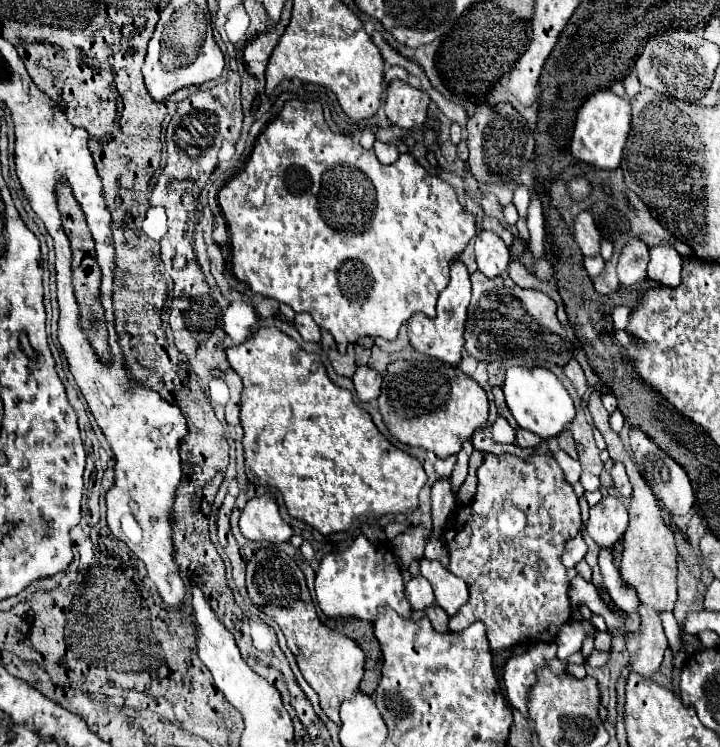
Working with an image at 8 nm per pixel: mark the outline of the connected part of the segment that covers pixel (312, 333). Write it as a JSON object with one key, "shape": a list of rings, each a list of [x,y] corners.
{"shape":[[[298,314],[296,320],[294,320],[294,326],[296,326],[296,330],[300,332],[300,336],[302,336],[306,342],[320,342],[320,328],[318,328],[316,322],[312,320],[312,316],[308,316],[308,314]]]}

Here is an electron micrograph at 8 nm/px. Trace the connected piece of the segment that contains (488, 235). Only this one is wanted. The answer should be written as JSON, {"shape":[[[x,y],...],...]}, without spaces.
{"shape":[[[480,232],[476,236],[476,264],[478,270],[486,278],[496,278],[506,274],[506,266],[510,260],[510,250],[494,232]]]}

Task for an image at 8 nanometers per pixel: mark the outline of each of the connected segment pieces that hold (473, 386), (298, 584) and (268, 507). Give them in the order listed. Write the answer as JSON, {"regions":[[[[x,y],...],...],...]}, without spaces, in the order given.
{"regions":[[[[396,360],[388,366],[384,376],[382,394],[378,398],[378,408],[384,418],[388,432],[406,446],[418,446],[424,450],[432,450],[438,458],[448,458],[456,454],[464,440],[472,440],[476,430],[482,430],[488,422],[488,398],[482,386],[460,372],[456,366],[442,366],[438,360]]],[[[260,548],[254,552],[246,564],[246,590],[252,604],[266,612],[280,626],[288,648],[296,656],[300,672],[318,694],[324,714],[340,726],[340,704],[356,694],[364,674],[366,658],[362,648],[352,638],[330,630],[318,620],[302,570],[282,550]]],[[[270,494],[252,498],[240,516],[240,530],[248,540],[266,542],[288,542],[292,538],[292,528],[280,516],[278,504]]]]}

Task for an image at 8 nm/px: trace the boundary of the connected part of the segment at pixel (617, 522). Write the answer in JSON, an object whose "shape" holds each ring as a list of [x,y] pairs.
{"shape":[[[604,496],[602,502],[590,508],[586,532],[598,546],[612,548],[624,536],[626,526],[628,526],[626,506],[614,496]]]}

